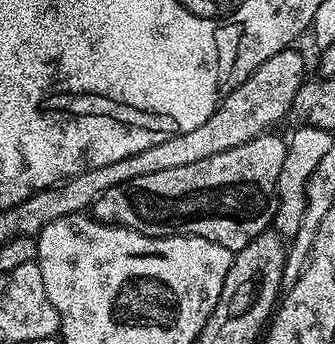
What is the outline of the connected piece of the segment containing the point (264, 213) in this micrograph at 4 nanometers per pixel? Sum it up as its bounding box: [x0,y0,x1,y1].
[92,132,286,251]

